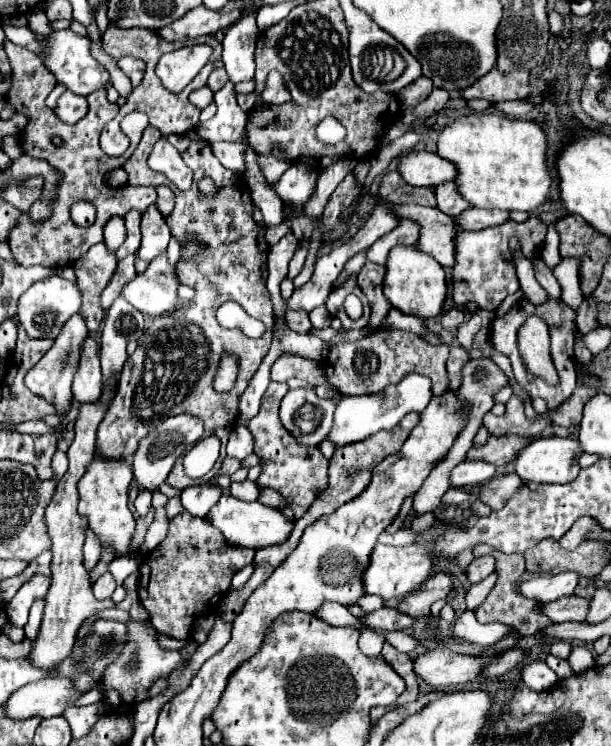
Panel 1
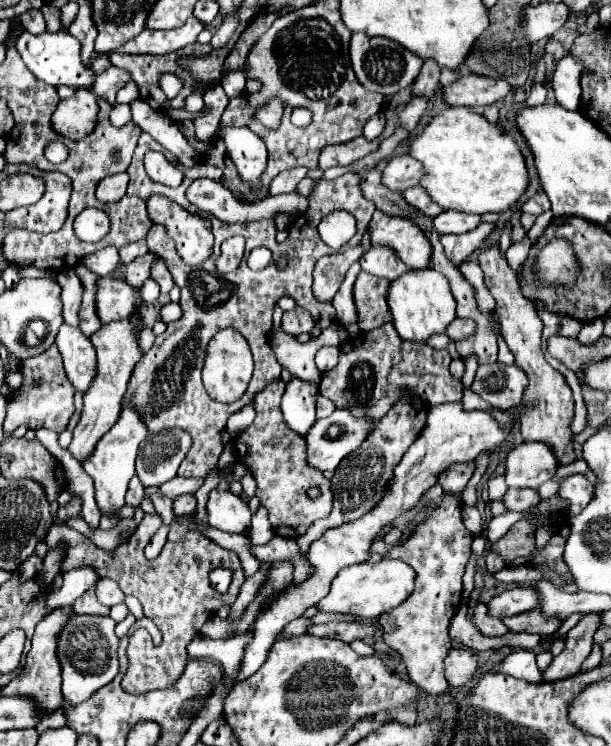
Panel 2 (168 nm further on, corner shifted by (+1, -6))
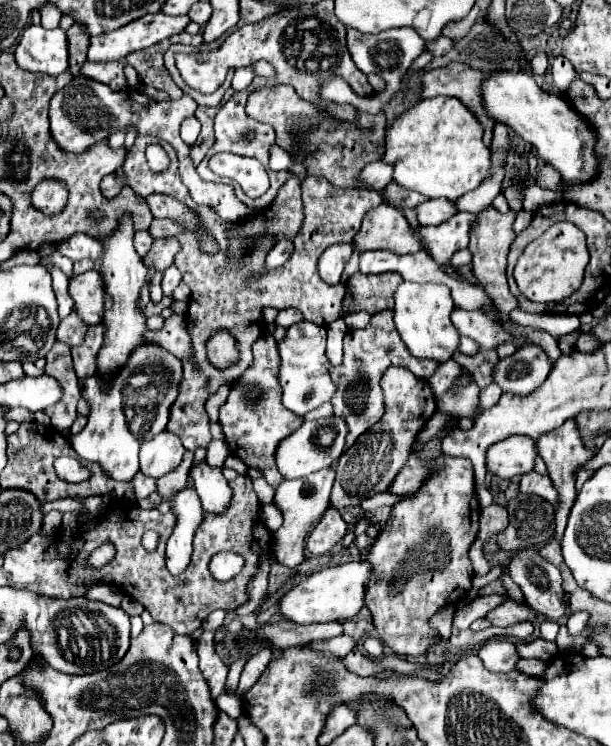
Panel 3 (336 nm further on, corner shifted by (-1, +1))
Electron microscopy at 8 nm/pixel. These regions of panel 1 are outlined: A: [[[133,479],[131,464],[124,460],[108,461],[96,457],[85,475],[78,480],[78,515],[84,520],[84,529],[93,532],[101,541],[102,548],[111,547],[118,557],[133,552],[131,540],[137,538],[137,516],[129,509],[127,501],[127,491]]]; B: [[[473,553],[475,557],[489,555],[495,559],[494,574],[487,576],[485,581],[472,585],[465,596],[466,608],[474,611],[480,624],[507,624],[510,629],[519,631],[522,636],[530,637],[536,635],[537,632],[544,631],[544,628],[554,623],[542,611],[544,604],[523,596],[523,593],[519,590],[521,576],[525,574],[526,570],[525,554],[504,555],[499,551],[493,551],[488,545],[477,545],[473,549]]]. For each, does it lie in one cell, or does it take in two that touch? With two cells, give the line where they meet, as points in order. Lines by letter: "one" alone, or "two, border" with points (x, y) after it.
A: one
B: two, border (494, 573), (495, 582), (474, 611)

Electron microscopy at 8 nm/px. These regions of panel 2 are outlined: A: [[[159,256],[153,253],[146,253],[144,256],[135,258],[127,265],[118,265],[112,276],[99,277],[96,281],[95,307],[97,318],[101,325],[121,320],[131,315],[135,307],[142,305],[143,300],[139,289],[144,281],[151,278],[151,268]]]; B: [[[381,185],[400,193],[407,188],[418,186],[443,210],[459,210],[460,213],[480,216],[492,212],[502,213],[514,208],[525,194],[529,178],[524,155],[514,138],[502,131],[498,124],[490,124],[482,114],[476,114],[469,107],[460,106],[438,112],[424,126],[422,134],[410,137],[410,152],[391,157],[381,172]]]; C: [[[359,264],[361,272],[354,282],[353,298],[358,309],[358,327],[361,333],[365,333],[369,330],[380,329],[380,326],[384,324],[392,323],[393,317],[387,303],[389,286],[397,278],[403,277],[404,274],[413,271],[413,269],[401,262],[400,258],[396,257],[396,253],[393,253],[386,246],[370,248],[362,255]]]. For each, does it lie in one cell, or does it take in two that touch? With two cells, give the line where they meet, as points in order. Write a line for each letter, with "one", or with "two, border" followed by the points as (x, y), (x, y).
A: two, border (112, 276), (118, 277), (138, 289)
B: two, border (407, 154), (420, 163), (421, 174), (418, 185)
C: two, border (361, 271), (363, 270), (377, 277), (384, 277), (390, 283)

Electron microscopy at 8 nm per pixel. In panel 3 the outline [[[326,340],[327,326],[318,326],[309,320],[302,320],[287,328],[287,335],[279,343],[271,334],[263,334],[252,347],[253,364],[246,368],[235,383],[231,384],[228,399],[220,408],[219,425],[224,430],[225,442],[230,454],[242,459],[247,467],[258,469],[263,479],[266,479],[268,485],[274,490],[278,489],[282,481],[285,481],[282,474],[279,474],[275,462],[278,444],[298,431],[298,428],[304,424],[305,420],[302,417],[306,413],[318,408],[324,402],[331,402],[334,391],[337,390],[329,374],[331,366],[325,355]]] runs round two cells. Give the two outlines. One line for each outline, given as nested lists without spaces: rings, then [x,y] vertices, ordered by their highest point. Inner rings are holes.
[[[302,320],[287,328],[287,335],[278,343],[281,360],[279,368],[281,401],[286,409],[300,417],[304,417],[306,413],[324,402],[331,402],[334,391],[337,390],[329,374],[331,366],[325,355],[326,340],[327,326],[318,326],[309,320]]]
[[[263,334],[254,342],[252,354],[253,364],[231,384],[228,399],[220,408],[219,425],[224,430],[230,454],[242,459],[247,467],[258,469],[268,485],[277,490],[279,484],[285,480],[278,472],[275,451],[278,450],[278,444],[298,431],[305,420],[286,409],[281,401],[282,387],[279,386],[281,360],[276,339],[271,334]]]

